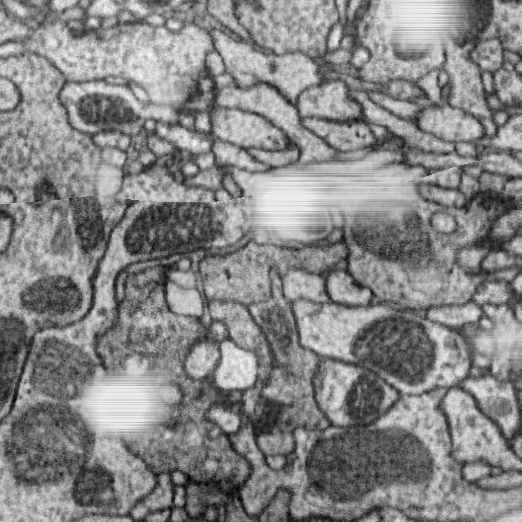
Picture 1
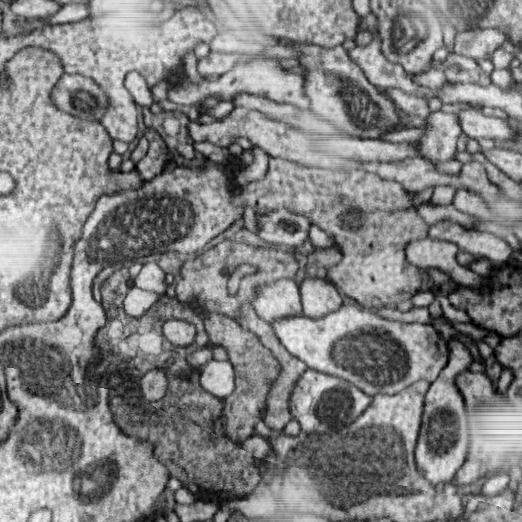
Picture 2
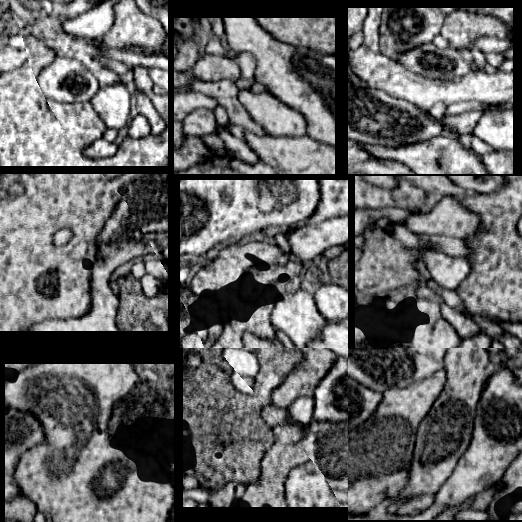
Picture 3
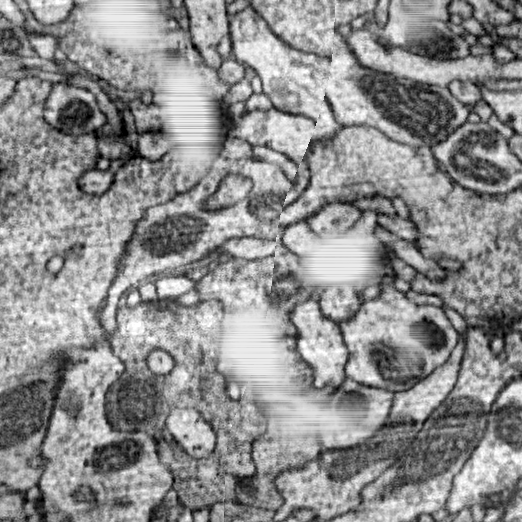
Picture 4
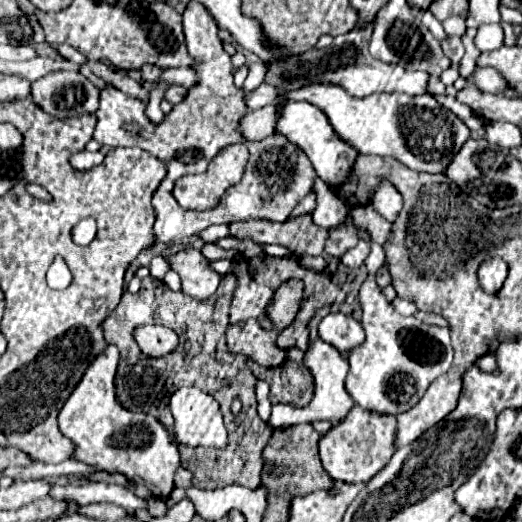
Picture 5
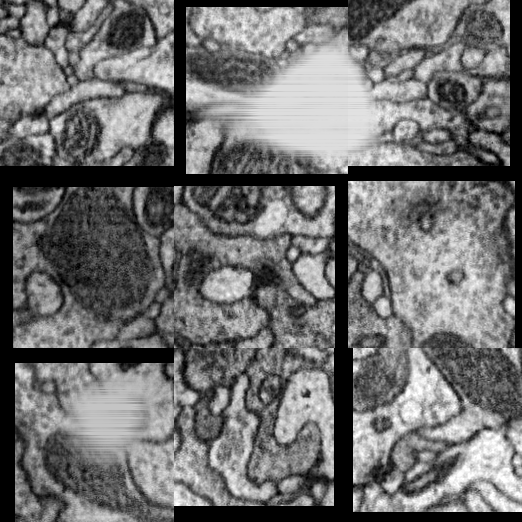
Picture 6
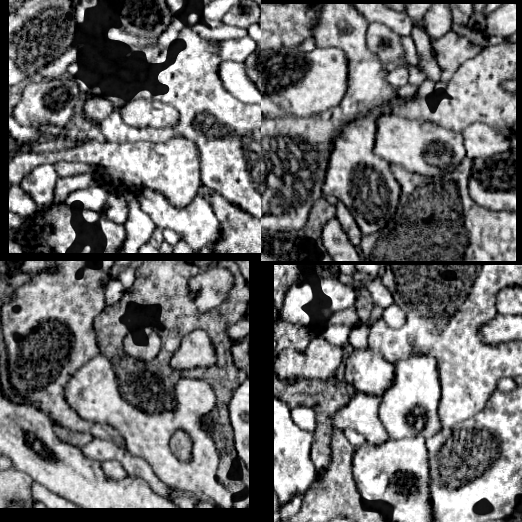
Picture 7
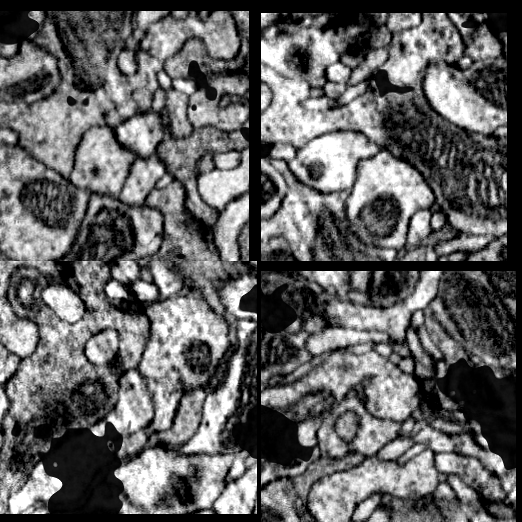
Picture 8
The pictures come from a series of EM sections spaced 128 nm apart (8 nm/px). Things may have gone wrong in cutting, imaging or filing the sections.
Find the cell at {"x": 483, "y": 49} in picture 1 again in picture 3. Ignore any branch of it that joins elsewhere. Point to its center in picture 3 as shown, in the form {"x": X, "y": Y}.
{"x": 460, "y": 30}

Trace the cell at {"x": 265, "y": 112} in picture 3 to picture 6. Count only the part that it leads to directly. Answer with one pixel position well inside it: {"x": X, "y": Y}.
{"x": 169, "y": 160}

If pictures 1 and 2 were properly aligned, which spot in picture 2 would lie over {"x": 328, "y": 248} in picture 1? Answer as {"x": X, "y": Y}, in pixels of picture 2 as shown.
{"x": 298, "y": 246}

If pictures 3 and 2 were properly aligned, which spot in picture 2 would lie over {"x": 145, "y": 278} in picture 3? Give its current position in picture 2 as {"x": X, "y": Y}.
{"x": 133, "y": 282}

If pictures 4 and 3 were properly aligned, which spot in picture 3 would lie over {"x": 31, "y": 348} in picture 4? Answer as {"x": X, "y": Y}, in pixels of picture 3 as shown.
{"x": 32, "y": 325}

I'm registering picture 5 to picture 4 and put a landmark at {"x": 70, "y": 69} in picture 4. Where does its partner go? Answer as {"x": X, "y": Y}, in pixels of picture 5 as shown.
{"x": 72, "y": 54}

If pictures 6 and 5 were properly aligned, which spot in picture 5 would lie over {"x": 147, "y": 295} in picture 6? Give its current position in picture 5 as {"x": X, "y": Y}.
{"x": 387, "y": 282}

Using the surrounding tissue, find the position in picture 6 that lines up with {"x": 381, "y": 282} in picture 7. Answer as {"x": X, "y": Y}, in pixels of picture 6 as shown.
{"x": 165, "y": 291}

